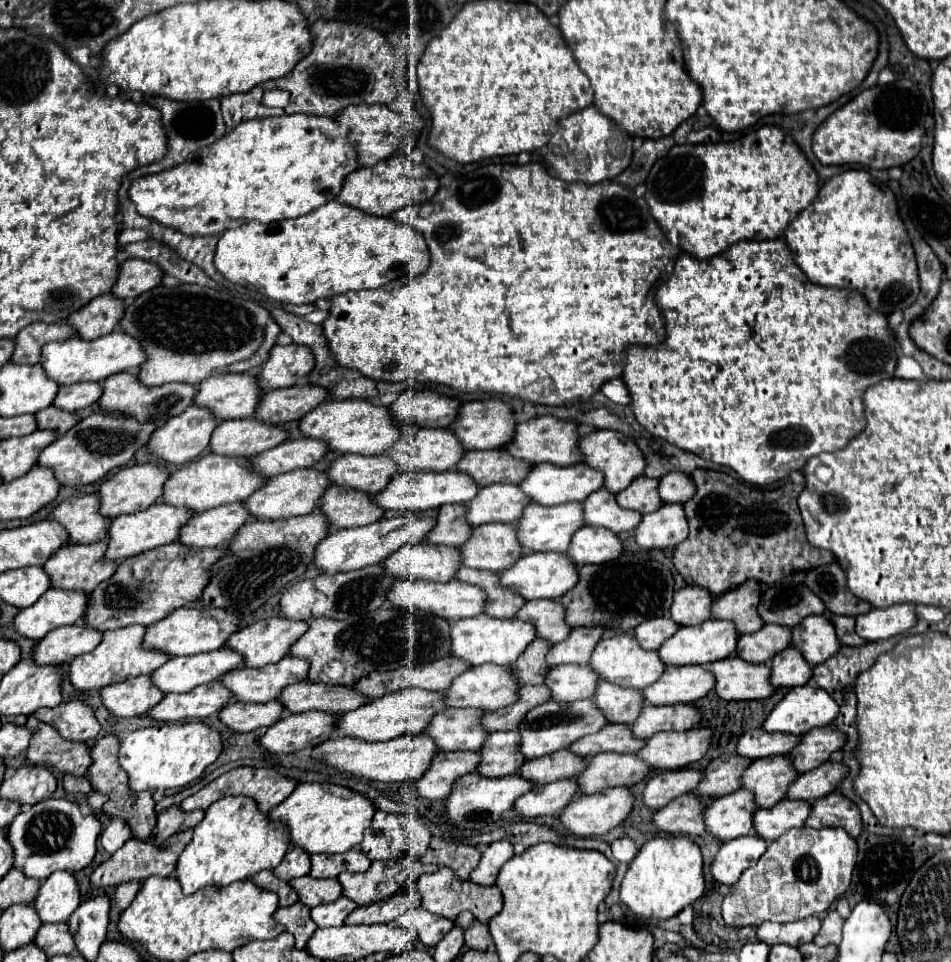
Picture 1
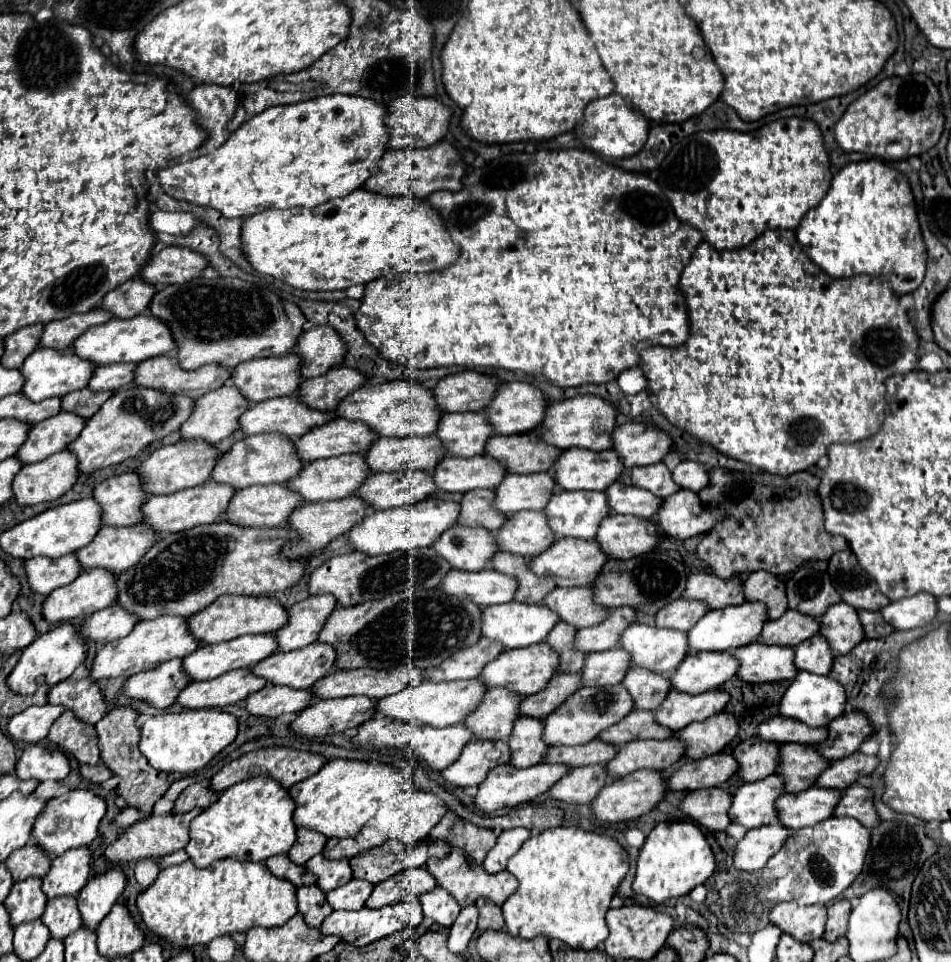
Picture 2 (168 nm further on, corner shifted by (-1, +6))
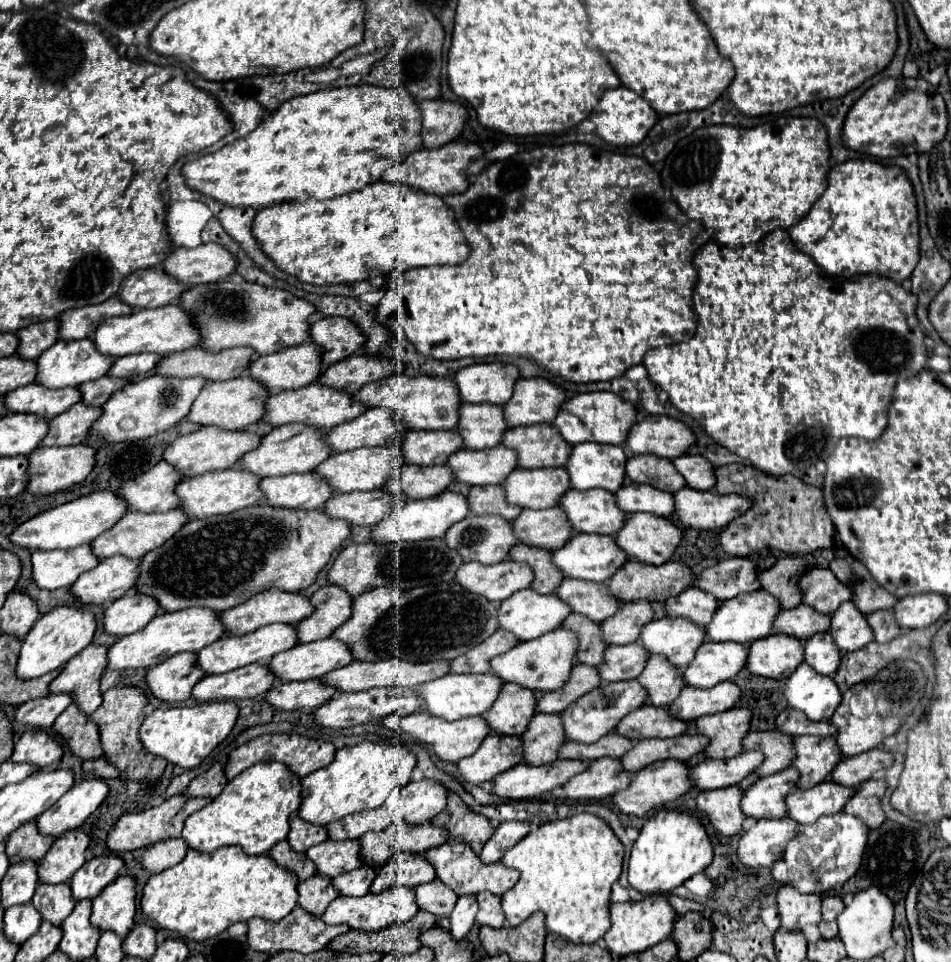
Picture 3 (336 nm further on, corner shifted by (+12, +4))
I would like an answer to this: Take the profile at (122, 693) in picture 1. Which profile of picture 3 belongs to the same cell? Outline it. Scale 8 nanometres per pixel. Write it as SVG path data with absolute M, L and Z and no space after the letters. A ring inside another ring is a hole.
M178 653L164 663L148 671L150 691L166 703L180 703L190 699L192 687L206 677L206 673L196 663L196 653Z

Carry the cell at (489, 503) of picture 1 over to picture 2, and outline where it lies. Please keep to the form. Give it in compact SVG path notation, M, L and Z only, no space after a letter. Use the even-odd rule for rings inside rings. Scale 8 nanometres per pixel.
M507 473L501 485L495 487L491 507L505 515L513 515L517 511L541 511L545 509L545 501L549 501L553 489L555 485L549 473L535 475Z

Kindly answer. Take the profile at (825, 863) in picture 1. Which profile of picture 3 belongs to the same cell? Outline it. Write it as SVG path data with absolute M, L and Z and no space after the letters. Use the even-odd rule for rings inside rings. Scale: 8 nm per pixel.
M844 811L820 817L814 825L802 825L796 839L788 843L784 857L772 865L772 877L780 883L794 885L800 893L824 895L846 883L860 867L868 843L868 827L860 817Z

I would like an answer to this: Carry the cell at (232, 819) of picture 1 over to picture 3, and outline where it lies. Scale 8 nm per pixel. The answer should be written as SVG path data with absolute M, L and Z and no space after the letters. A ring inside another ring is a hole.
M256 763L236 775L212 803L192 813L184 823L182 837L188 841L188 847L208 853L224 845L240 845L248 855L268 853L278 841L288 837L290 815L302 803L300 789L300 777L284 763Z

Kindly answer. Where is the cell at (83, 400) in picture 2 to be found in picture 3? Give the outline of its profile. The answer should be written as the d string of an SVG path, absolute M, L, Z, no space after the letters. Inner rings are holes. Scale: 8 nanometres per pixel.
M104 375L104 377L96 379L96 381L90 381L90 383L80 385L78 389L82 391L82 403L88 403L88 405L98 407L98 405L104 405L114 391L124 389L124 385L128 385L128 383L130 383L128 379Z

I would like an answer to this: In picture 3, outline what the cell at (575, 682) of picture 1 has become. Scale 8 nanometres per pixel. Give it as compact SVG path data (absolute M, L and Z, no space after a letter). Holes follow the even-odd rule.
M640 643L610 645L604 657L606 663L598 667L602 681L626 681L636 679L642 673L648 661L648 651Z

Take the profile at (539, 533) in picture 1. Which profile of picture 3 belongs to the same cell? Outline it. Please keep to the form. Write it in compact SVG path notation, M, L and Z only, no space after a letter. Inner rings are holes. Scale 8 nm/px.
M570 489L560 499L560 507L578 533L618 533L626 521L626 513L616 505L616 495L604 489Z

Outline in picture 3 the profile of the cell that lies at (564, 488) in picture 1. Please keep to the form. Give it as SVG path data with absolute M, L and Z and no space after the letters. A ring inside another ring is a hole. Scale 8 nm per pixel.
M580 443L566 463L574 489L602 487L616 491L626 477L626 455L620 445Z

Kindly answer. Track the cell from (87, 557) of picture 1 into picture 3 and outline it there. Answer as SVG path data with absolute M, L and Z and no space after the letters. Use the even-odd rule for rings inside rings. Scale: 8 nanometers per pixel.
M172 509L166 513L142 513L142 511L128 513L112 529L108 529L108 531L104 531L104 535L96 537L92 541L92 547L100 559L106 559L112 555L126 555L130 559L142 559L148 551L154 551L164 541L168 541L174 533L178 533L184 523L188 523L188 515L184 515L182 509Z

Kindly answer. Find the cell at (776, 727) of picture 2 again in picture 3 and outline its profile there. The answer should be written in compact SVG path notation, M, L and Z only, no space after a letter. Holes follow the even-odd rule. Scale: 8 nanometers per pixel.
M786 709L778 715L776 719L776 729L784 731L792 737L800 735L818 735L818 737L830 737L836 735L836 727L828 721L810 721L802 711L796 709Z

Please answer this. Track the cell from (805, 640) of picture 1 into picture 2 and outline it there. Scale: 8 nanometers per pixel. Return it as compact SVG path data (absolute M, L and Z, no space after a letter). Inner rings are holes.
M835 603L819 619L819 635L827 639L835 655L845 655L863 639L861 623L857 621L857 611L851 605Z

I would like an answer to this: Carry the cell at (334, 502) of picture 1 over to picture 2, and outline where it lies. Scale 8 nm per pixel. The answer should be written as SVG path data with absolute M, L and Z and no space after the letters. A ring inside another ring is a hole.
M409 471L409 473L371 473L365 477L363 485L355 491L363 503L373 511L393 509L409 503L417 503L435 493L433 481L429 481L429 471Z

